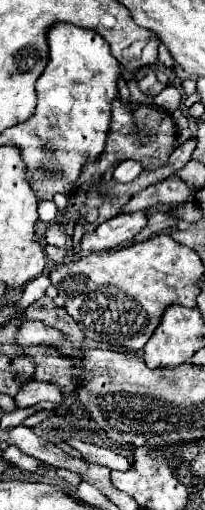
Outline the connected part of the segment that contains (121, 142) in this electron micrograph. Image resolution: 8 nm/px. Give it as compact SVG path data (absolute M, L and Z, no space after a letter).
M118 96L112 102L112 124L110 124L110 134L106 138L106 146L98 156L98 160L84 164L78 180L72 184L72 190L80 190L86 184L94 184L96 180L102 178L106 170L110 170L114 164L122 160L138 160L146 172L158 170L160 166L166 166L170 154L176 148L176 142L178 142L178 126L170 112L146 104L142 106L124 104L122 98Z

